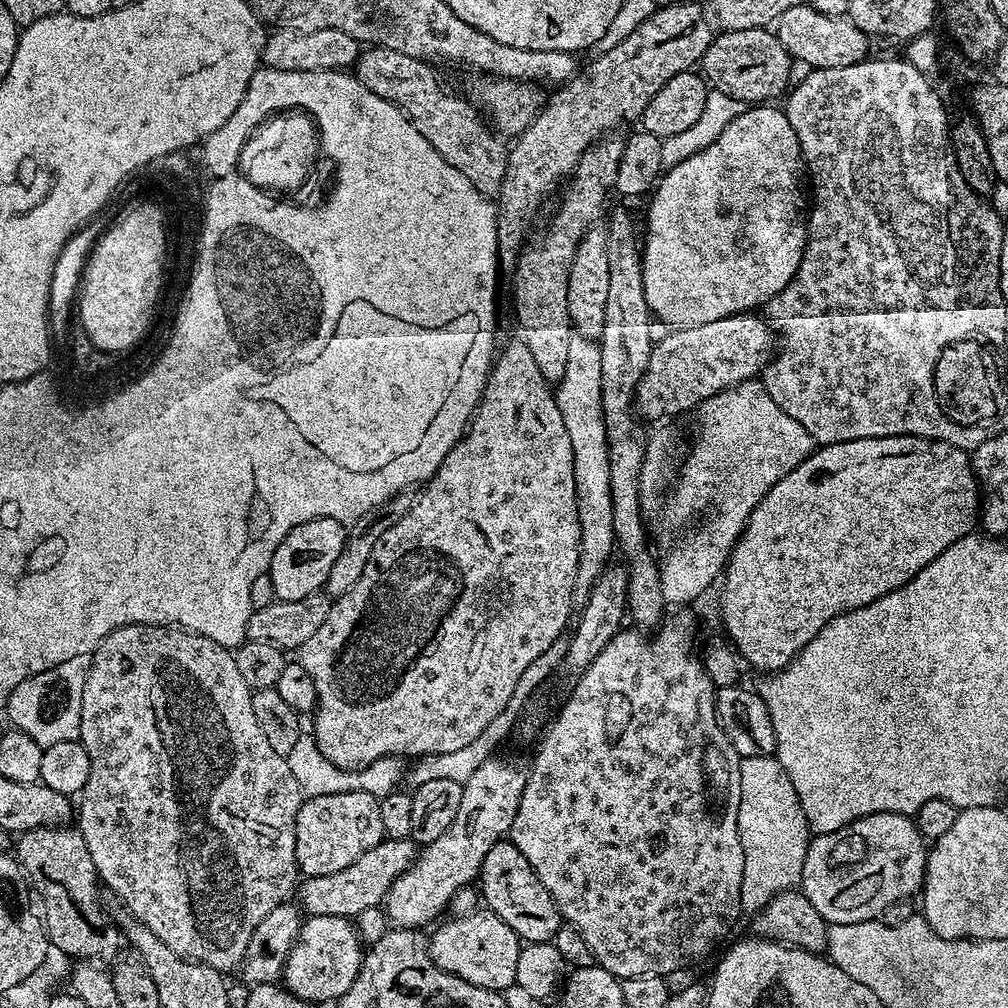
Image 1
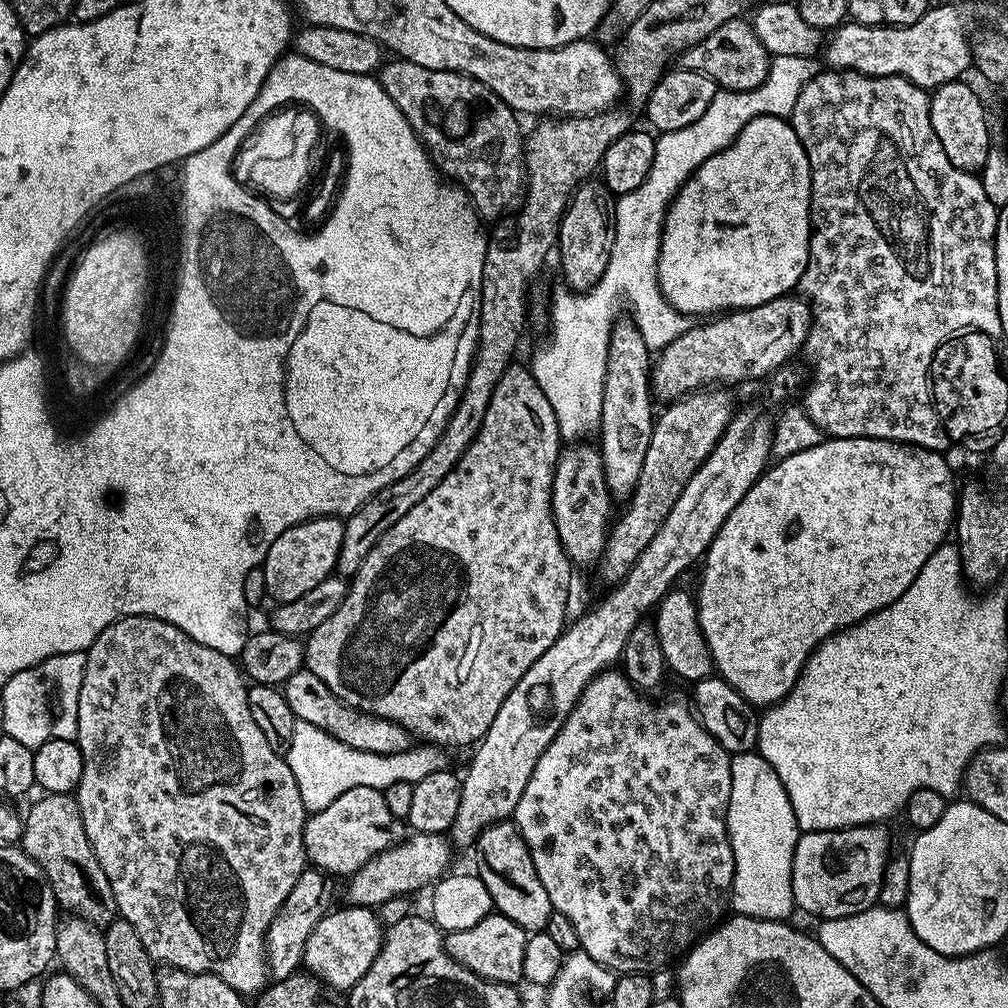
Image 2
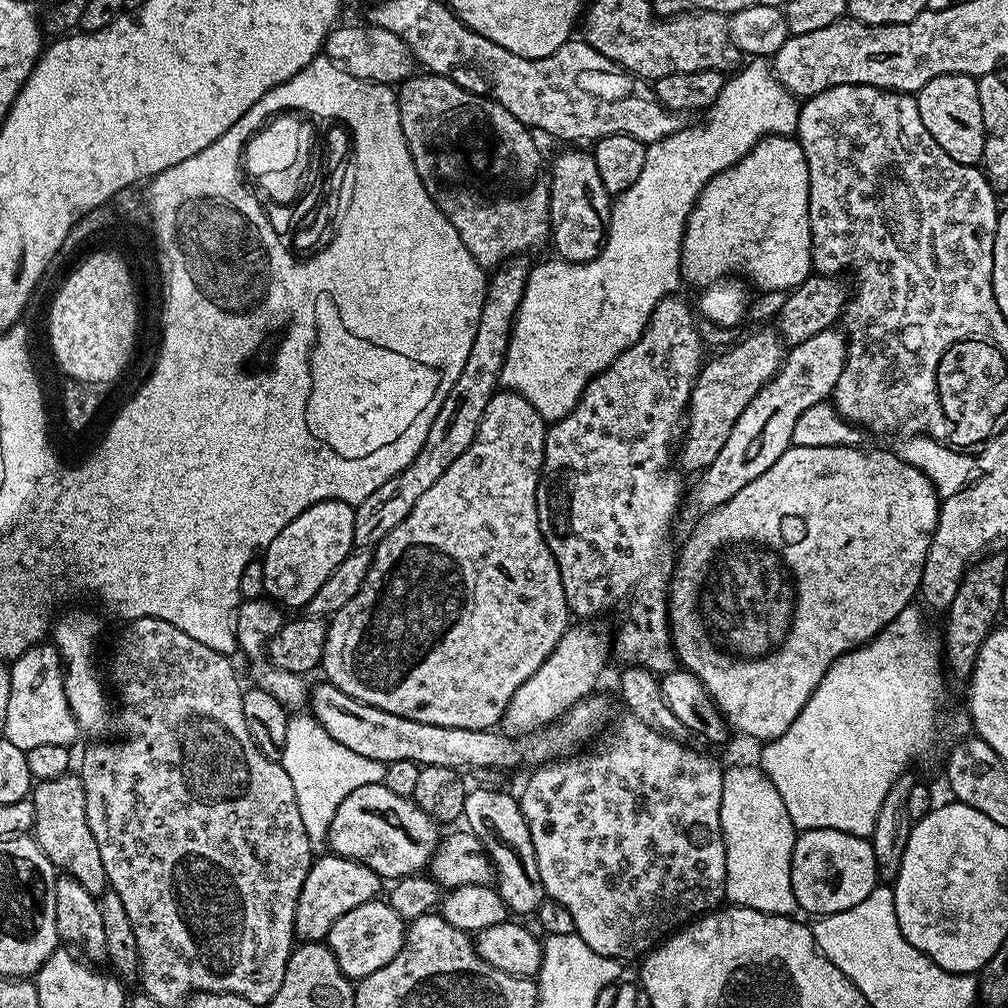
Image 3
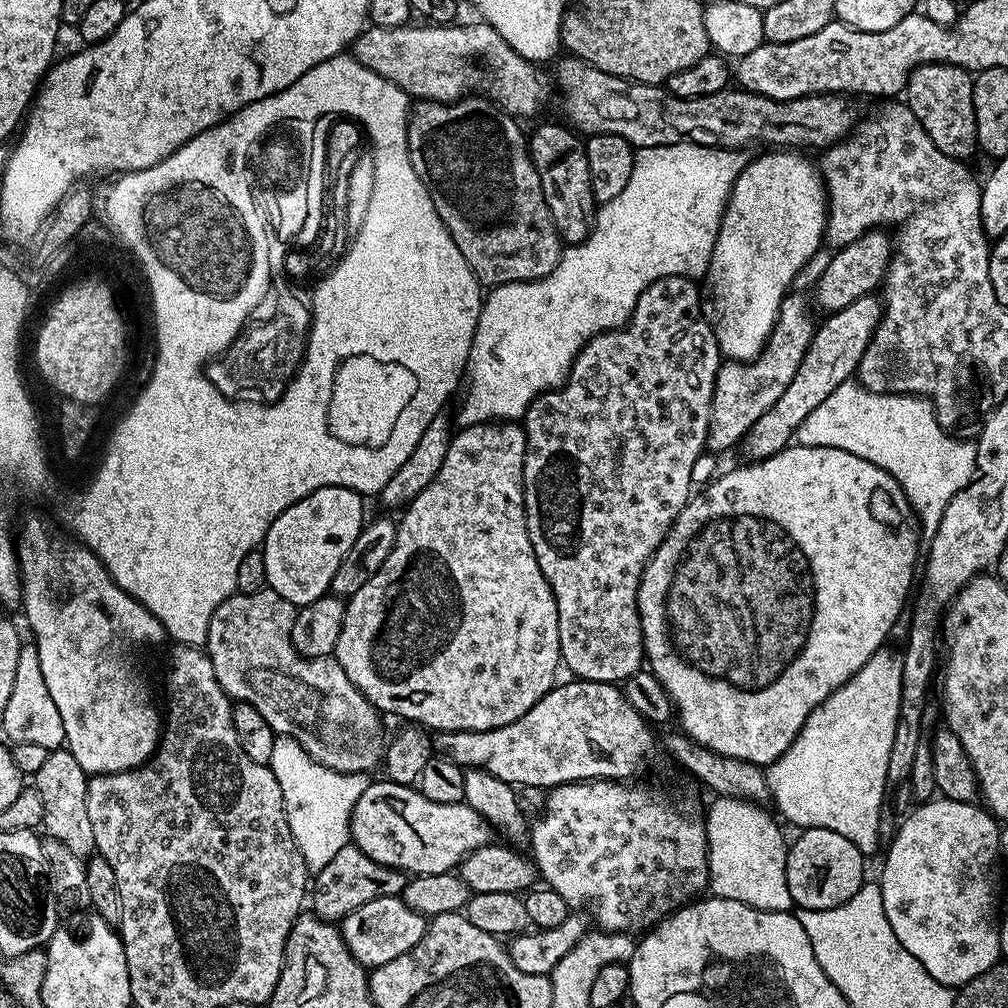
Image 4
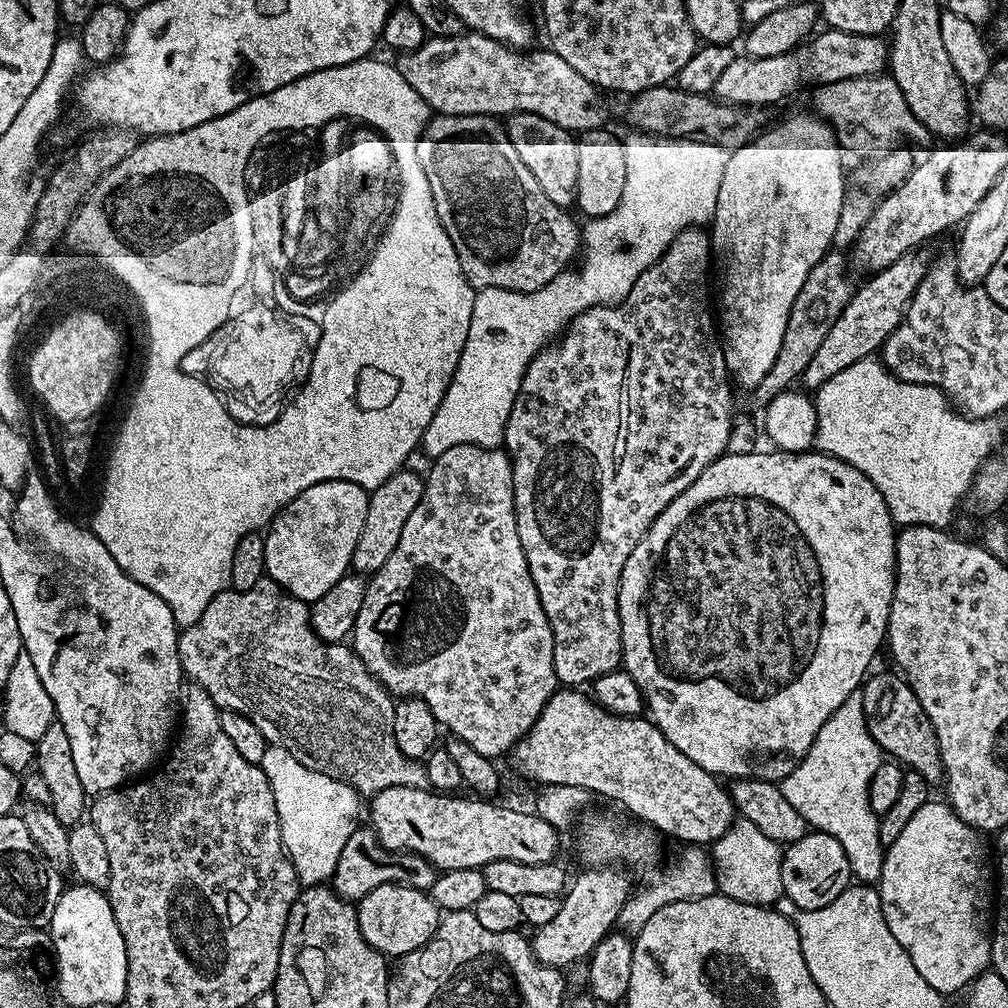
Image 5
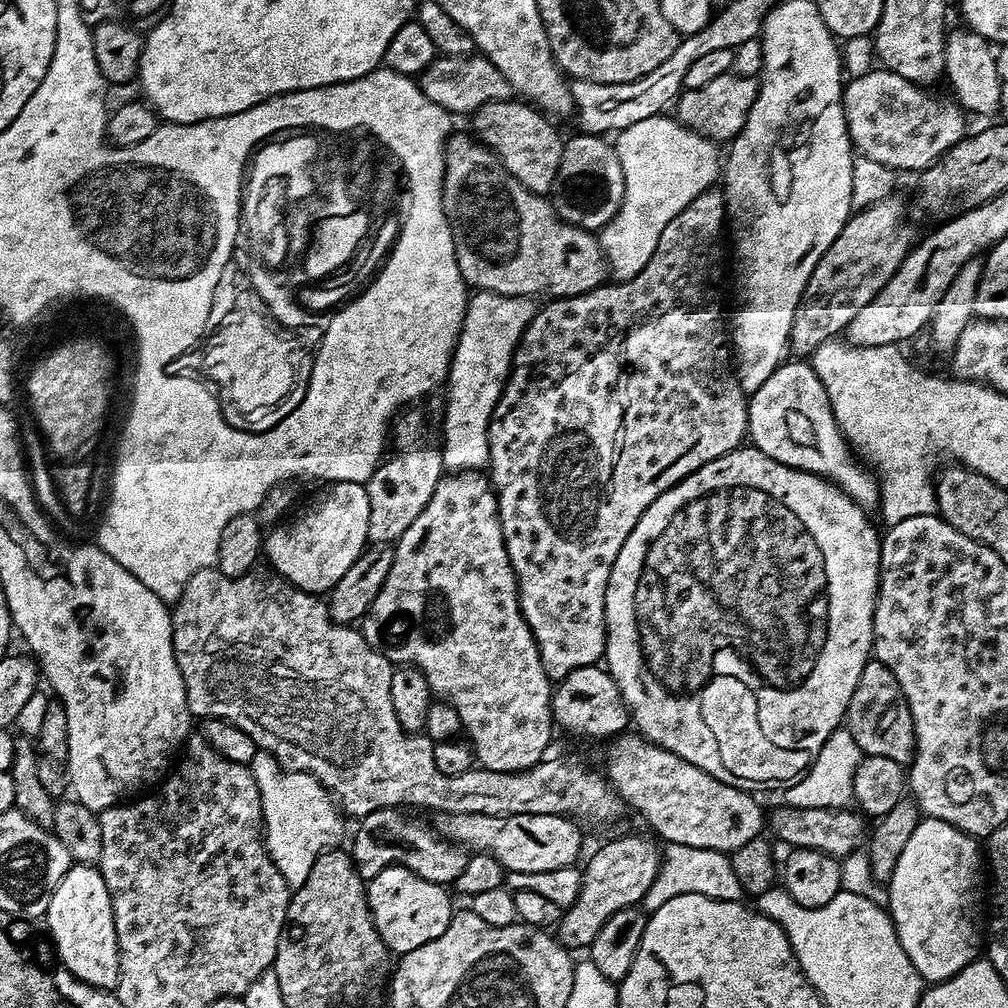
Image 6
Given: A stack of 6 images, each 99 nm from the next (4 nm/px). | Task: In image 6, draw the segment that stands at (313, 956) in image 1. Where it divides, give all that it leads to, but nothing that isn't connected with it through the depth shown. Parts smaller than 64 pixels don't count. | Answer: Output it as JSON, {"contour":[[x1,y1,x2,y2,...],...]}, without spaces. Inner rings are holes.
{"contour":[[401,864,382,870,373,880,367,881,368,908,382,942,392,954,403,954,434,942,446,926,450,926,454,905,448,897,449,889,442,884,426,882]]}

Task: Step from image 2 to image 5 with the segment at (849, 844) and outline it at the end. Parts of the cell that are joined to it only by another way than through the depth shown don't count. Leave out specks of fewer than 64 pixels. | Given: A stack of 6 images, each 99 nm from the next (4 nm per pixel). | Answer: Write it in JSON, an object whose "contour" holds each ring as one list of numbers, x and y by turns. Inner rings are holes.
{"contour":[[815,830,798,838,798,842,787,845,783,849,780,865,784,896,792,903,793,908,801,908,804,912,830,906,830,902,834,902,838,894,849,891,848,880,853,879,846,850,842,850,838,838]]}

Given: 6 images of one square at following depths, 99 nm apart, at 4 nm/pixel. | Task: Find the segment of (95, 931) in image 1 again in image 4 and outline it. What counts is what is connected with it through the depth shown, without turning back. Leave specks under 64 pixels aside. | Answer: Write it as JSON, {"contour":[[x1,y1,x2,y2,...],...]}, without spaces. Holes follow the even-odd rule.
{"contour":[[64,746,49,751,45,764,34,773,34,787,38,794,42,794,43,831,82,858,96,852,94,830,90,827,90,810,86,810,89,779,88,773,78,766,78,758,74,758,74,754]]}

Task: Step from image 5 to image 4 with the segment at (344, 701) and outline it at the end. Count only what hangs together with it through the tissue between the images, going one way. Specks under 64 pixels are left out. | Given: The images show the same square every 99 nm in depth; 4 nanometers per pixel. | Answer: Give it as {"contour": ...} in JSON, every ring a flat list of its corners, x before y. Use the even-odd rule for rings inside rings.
{"contour":[[267,586,254,594,236,592,228,596,210,618,206,651,214,666,214,674,229,698,254,706,254,710,270,722,277,736,294,738,304,747,306,754,322,766,345,774,372,774,375,768,377,771,381,767,386,747,381,713,363,696,358,686,346,678,346,672,332,656,306,658,294,650,292,631,297,611,297,605,286,602,282,594]]}

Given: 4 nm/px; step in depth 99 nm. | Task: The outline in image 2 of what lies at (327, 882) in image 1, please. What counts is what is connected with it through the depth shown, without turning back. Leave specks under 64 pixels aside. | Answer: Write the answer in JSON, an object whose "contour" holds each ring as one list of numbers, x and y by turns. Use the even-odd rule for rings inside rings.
{"contour":[[417,832,395,844,393,848,387,848,382,854,370,858,366,866,362,866,351,876,347,877,348,900,353,908,377,909,382,902,389,898,399,896,411,897,412,892,420,892,424,887,436,884,443,879,452,867,453,845,447,835,438,832]]}

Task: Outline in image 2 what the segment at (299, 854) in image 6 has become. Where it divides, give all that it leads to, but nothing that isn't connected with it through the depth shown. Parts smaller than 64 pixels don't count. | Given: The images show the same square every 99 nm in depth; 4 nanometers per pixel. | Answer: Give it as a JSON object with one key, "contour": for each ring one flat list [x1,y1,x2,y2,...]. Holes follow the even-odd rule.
{"contour":[[297,720,286,759,294,774,294,782,298,782,298,794,302,794,305,809,314,813,326,810,334,798,342,798,342,794,346,794,346,790,354,790,354,786,383,790,398,780,414,785,422,782,426,774,451,769,453,765,448,752,447,747,425,743,423,746,413,746,402,754,370,754,346,746,343,740,326,734,326,730,318,730,318,726,310,726,310,722]]}

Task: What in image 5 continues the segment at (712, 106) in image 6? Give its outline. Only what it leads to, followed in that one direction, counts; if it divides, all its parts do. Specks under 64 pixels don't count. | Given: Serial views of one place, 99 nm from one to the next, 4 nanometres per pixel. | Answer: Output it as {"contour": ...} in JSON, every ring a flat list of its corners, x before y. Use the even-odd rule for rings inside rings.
{"contour":[[824,30,824,33,813,35,811,39,800,45,799,48,795,48,793,52,787,52,786,54,778,54,774,58,754,58,753,56,745,56,743,54,737,55,734,62,730,62,730,66,723,72,718,78,718,84,714,89,714,96,717,100,722,100,726,104,738,104,741,108,758,108,763,109,764,104,776,104,779,100,787,98,791,92,796,91,802,87,803,84,807,86,819,86,821,84,829,84,830,82,838,82,839,80,845,80,846,78,862,78,863,76,878,76,881,75,888,68,888,53,890,51,890,44,887,39,880,36,863,36,862,34,850,34,849,32,837,32,835,30]]}

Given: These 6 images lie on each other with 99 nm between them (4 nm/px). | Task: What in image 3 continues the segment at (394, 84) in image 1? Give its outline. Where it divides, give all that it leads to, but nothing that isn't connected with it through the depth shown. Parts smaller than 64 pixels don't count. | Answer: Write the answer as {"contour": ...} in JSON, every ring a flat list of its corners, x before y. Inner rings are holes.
{"contour":[[423,75,409,76,396,92,402,134,408,143,412,164,422,178,430,198,458,230,466,250,470,250,481,268,495,270,505,262,519,257,516,256,519,252,528,252,538,247,543,240,545,243,549,239,546,160,540,157,540,148,535,140,537,137,497,100,487,95,479,96,455,84,447,75]]}

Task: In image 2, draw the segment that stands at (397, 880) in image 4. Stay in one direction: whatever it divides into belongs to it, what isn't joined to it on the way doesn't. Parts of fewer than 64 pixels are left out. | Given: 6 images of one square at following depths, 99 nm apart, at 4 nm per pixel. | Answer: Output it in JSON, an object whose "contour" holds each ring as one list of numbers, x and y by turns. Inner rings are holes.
{"contour":[[319,870,304,871,294,890,290,890,286,902,282,902,280,913,274,922,270,922,264,939,264,952,268,956,268,970,273,981,279,982,297,975,298,969,303,965,306,938,310,938,314,926,318,926,320,919,333,907,328,880,329,877]]}

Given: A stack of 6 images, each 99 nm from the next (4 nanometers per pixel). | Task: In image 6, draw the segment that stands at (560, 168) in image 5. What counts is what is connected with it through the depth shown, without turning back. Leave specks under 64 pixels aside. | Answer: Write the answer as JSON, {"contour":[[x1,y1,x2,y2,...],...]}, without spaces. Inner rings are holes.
{"contour":[[509,98,507,100,486,102,486,106,482,106,477,112,471,113,470,120,472,120,473,128,471,128,471,131,476,139,481,144,485,144,499,158,500,165,514,178,518,178,518,182,522,182,522,186,526,186,531,192,551,193,552,183,558,174,558,166,562,162,565,137,560,136,559,130,552,125,555,123,545,113,523,99]]}

